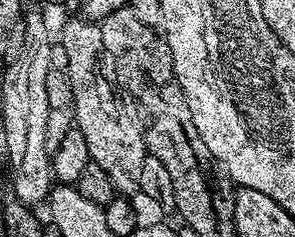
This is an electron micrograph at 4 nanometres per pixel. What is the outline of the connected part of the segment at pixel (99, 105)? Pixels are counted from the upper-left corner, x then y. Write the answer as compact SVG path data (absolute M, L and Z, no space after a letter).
M89 18L77 19L68 21L62 28L62 52L66 55L64 70L72 77L74 122L88 142L91 161L112 178L115 193L130 198L140 189L140 169L148 155L144 124L137 107L116 91L115 81L107 73L107 77L102 73L106 51L101 27Z

